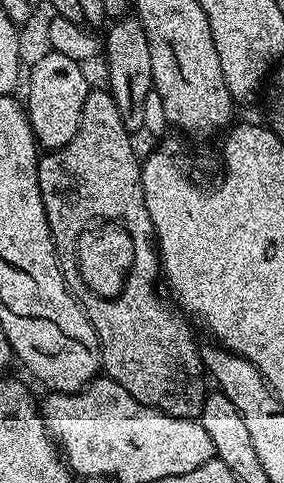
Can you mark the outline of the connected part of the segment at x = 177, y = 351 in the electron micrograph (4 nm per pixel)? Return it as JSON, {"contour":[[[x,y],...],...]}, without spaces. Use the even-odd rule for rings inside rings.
{"contour":[[[88,89],[77,136],[73,136],[73,140],[69,140],[69,144],[59,150],[44,153],[39,160],[41,200],[55,241],[55,252],[59,255],[59,269],[62,270],[63,279],[67,281],[68,286],[73,288],[79,305],[83,307],[87,319],[97,332],[99,351],[103,357],[102,373],[121,384],[121,388],[125,388],[125,392],[129,392],[133,400],[141,400],[141,404],[149,408],[157,408],[174,418],[198,419],[203,412],[203,399],[209,393],[208,387],[203,387],[205,369],[200,358],[201,346],[199,342],[195,343],[191,339],[191,330],[186,322],[188,319],[178,309],[170,310],[159,299],[155,281],[160,281],[161,263],[155,243],[153,220],[149,220],[149,212],[145,208],[141,158],[135,155],[135,146],[131,143],[132,131],[125,128],[110,89],[102,89]],[[96,220],[122,220],[129,227],[131,238],[135,241],[135,263],[128,272],[127,283],[118,298],[102,298],[87,290],[78,272],[78,264],[75,261],[78,238]]]}

